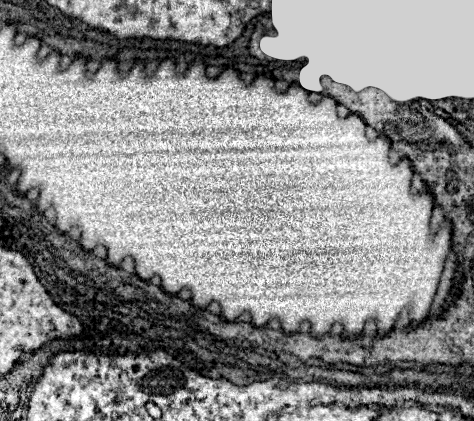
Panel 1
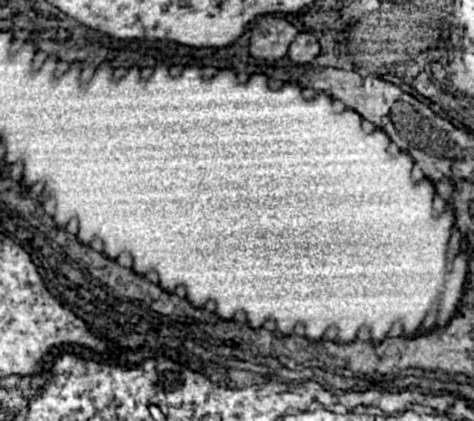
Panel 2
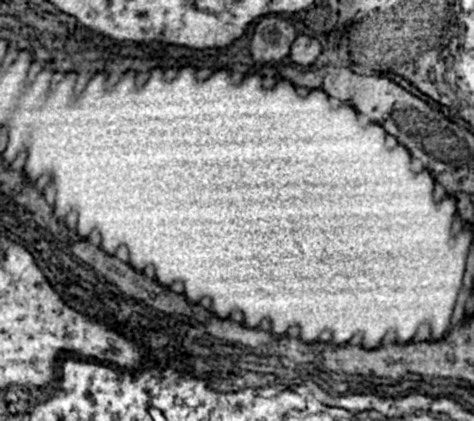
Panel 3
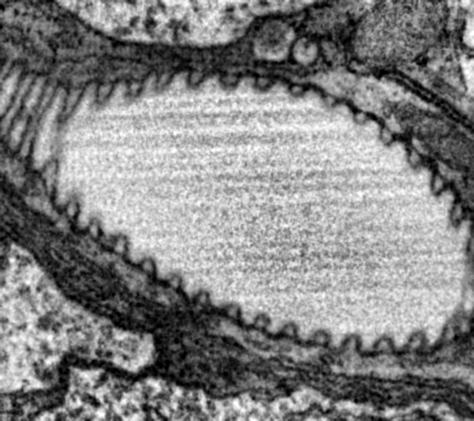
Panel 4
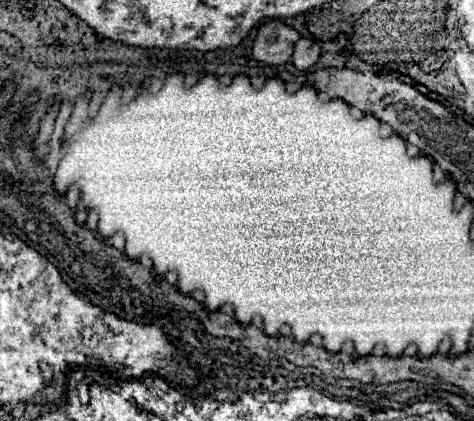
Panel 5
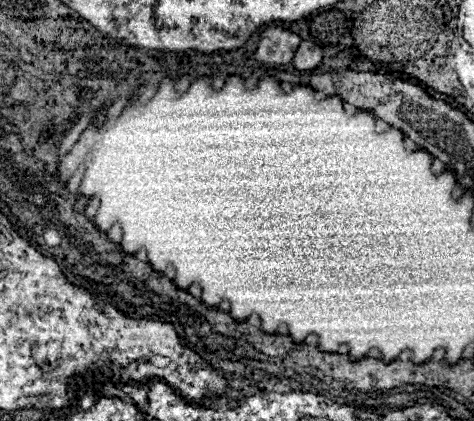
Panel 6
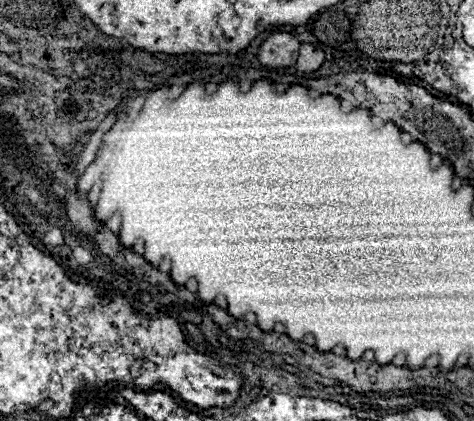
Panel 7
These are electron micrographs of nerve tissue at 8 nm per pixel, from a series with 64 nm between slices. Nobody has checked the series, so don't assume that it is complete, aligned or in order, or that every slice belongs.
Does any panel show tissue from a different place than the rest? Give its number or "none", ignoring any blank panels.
none

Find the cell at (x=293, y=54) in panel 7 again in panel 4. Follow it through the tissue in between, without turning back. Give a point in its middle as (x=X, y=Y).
(x=272, y=44)

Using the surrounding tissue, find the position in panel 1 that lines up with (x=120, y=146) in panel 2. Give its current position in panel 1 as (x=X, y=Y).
(x=120, y=146)

